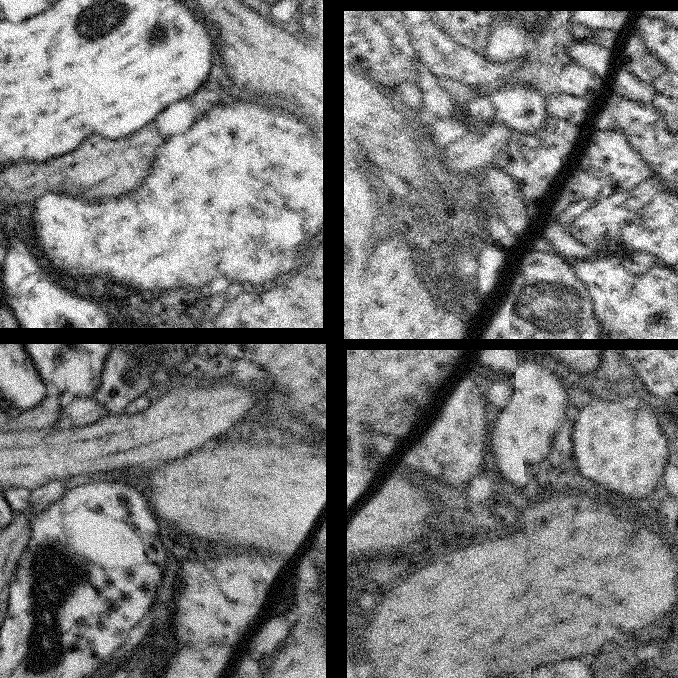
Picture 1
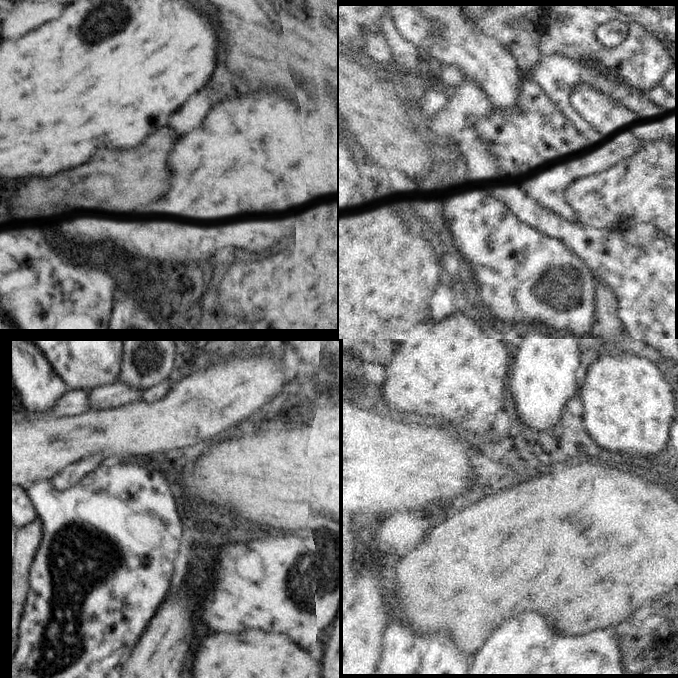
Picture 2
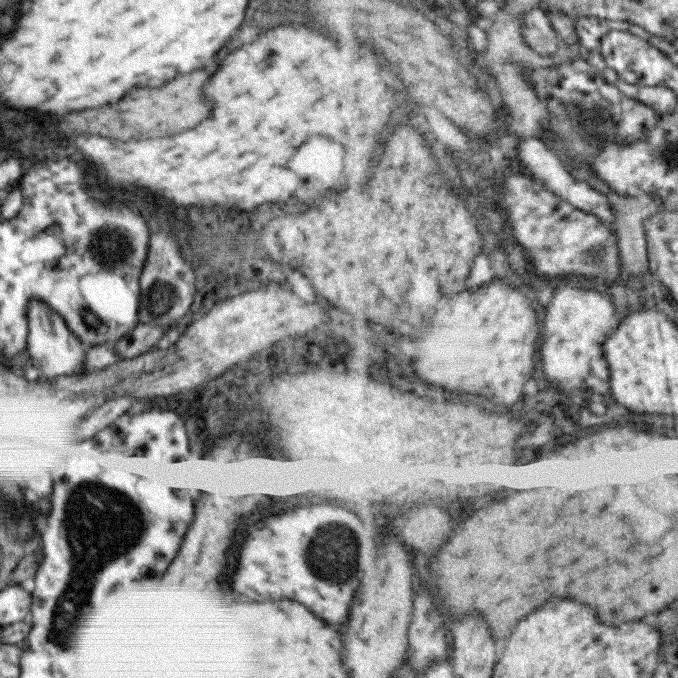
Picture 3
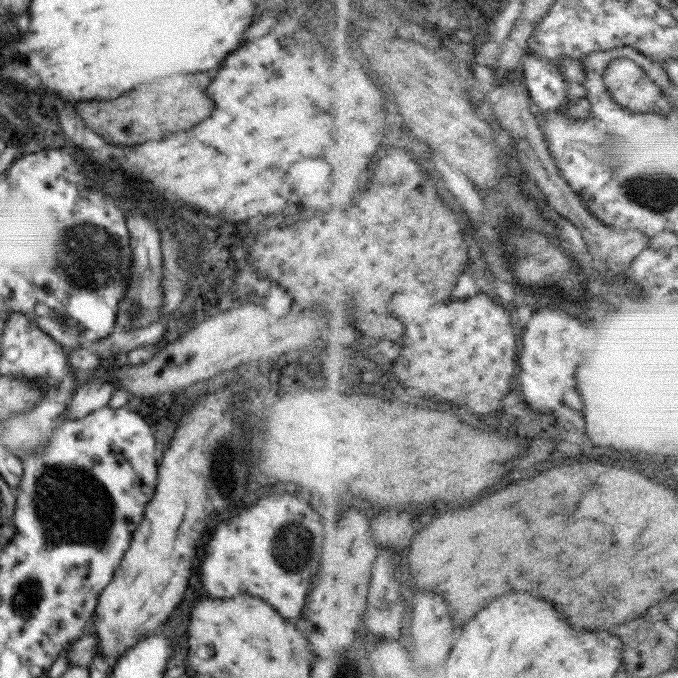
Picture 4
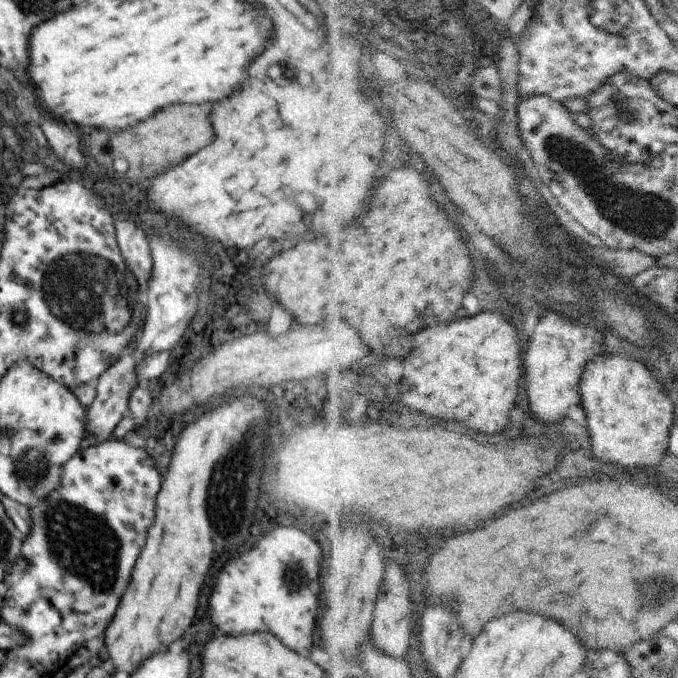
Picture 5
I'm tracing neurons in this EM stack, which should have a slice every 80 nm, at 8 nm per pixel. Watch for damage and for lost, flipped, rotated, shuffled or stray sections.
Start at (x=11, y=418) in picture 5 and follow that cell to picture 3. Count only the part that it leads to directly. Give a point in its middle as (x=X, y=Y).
(x=55, y=350)

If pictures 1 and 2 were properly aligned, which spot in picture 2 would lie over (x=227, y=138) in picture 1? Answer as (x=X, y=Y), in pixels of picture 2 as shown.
(x=227, y=145)

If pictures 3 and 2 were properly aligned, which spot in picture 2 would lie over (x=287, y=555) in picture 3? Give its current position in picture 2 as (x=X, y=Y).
(x=272, y=586)

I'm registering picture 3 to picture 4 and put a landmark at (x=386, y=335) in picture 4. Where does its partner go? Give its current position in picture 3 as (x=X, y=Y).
(x=410, y=320)

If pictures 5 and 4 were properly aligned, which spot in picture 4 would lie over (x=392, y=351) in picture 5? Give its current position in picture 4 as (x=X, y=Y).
(x=393, y=322)

